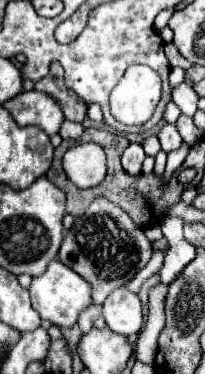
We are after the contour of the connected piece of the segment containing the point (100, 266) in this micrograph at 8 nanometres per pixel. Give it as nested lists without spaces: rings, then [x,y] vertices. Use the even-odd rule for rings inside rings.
[[[97,197],[87,213],[81,219],[75,219],[73,229],[65,233],[57,257],[63,265],[93,285],[93,303],[101,305],[113,289],[127,285],[147,265],[151,253],[153,247],[143,229],[135,227],[133,219],[121,207],[105,197]]]

